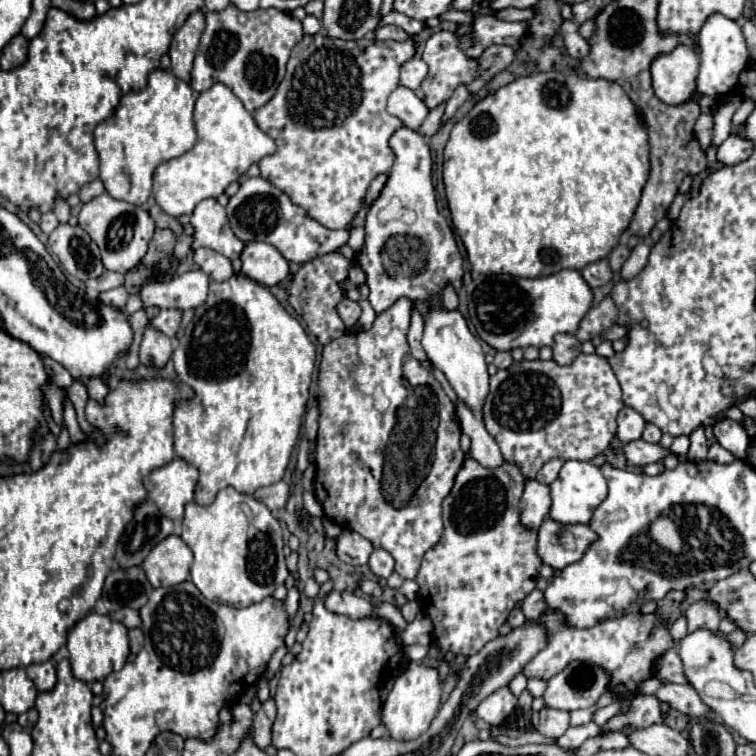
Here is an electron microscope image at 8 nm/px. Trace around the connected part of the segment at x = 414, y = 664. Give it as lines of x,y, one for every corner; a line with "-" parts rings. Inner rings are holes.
409,661
407,669
395,679
387,701
383,703
383,723
393,739
415,739
429,727
433,715
437,713
441,699
441,681
435,667
427,667
419,661

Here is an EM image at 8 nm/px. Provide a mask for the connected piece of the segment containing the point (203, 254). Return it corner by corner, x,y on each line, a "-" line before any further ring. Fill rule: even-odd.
207,247
203,249
195,249
193,253
193,261
201,267
201,271
205,271
213,281
225,281
233,275
231,269
231,261
225,259
223,255
217,255
215,251
209,251

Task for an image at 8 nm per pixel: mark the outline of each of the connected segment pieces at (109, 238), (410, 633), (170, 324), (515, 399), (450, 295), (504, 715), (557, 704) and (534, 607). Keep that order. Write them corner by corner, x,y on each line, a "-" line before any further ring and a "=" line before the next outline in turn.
103,193
81,207
79,227
87,231
91,239
97,243
105,269
117,273
127,273
129,269
141,263
155,231
155,223
145,209
131,205
127,201
113,199
109,193
=
417,613
415,621
407,625
407,629
399,635
399,645
405,649
407,645
419,643
419,645
429,645
433,637
433,623
425,613
=
161,309
161,313
155,319
151,319
151,325
169,337
175,337
181,325
181,315
183,315
181,309
=
581,353
573,365
561,367
553,361
519,361
513,363
509,369
497,371
491,377
491,395
487,397
483,405
483,423
489,435
499,445
505,461
515,463
521,473
527,479
533,479
537,471
543,467
545,461
559,457
563,461
577,459
577,461
589,461
595,455
599,455
603,449
609,447
609,443
615,437
617,431
617,411
621,411
623,399
621,399
621,387
619,381
605,357
599,357
597,353
585,355
=
448,284
442,291
442,307
449,309
457,309
459,306
458,294
451,284
=
503,687
501,691
495,691
483,703
479,703
477,715
489,725
503,725
513,717
515,709
517,709
517,697
507,687
=
573,661
553,679
545,691
545,703
551,709
589,709
609,689
609,675
595,663
=
533,589
521,603
521,611
525,615
525,619
537,619
541,617
541,611
545,611
545,599
543,593

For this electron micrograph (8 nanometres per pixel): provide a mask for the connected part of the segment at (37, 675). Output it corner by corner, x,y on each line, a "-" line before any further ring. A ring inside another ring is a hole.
43,661
43,663
33,663
29,665
27,669
27,675
29,679
35,683
35,687
39,691
49,691
53,689
55,681
57,681
57,671
55,671
55,665
51,661

